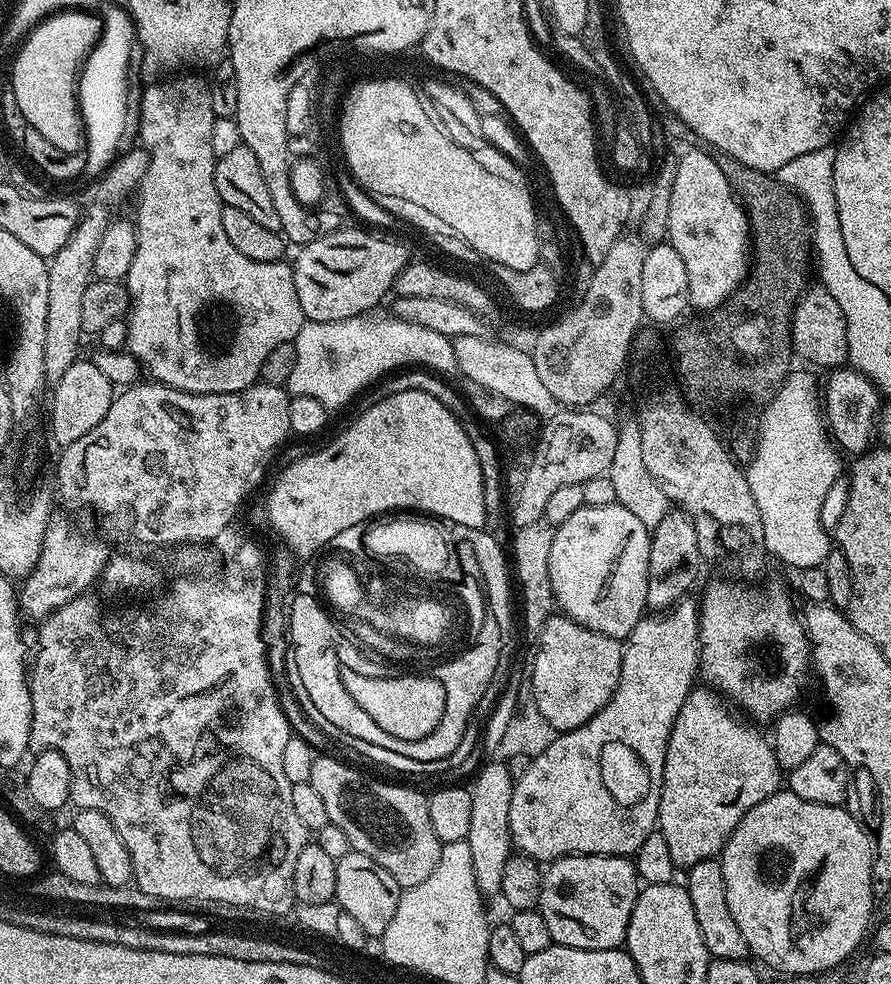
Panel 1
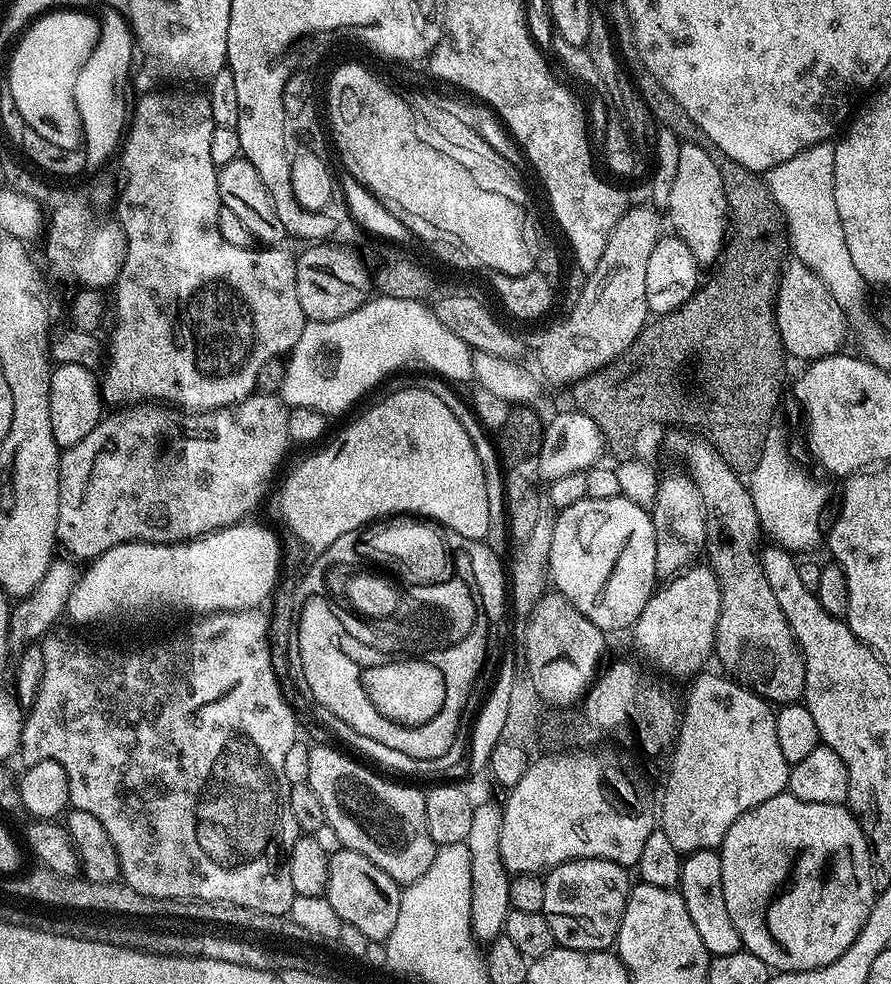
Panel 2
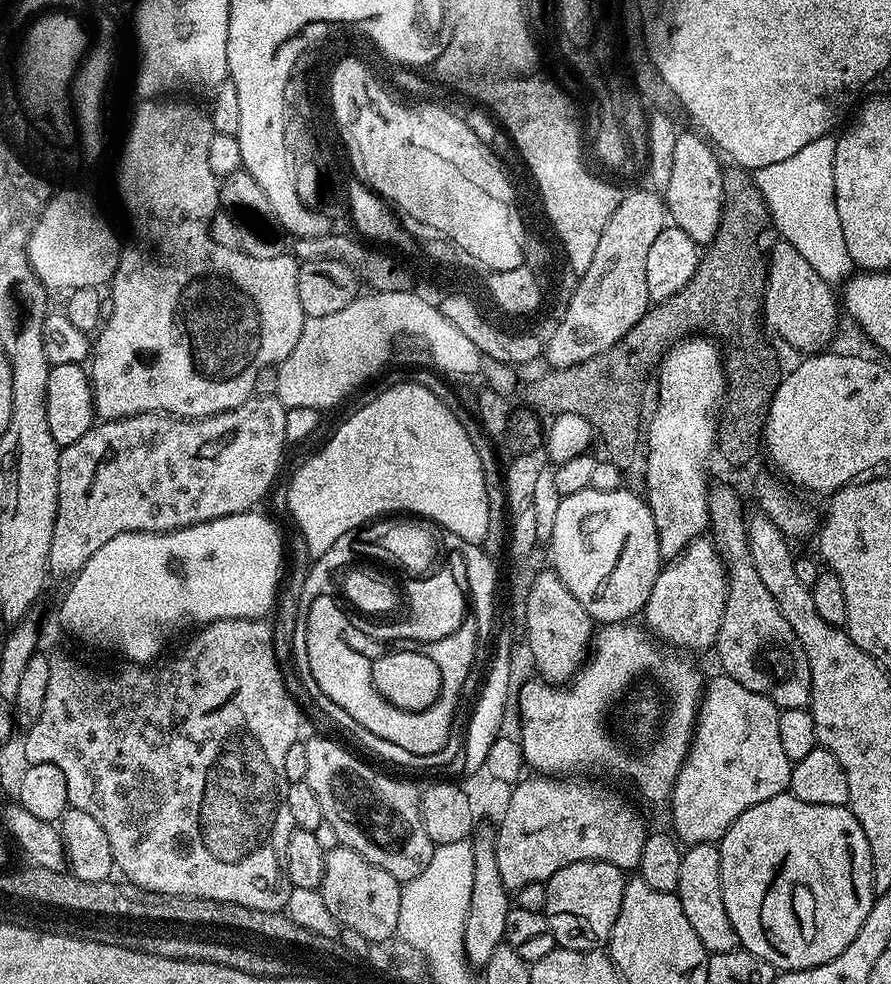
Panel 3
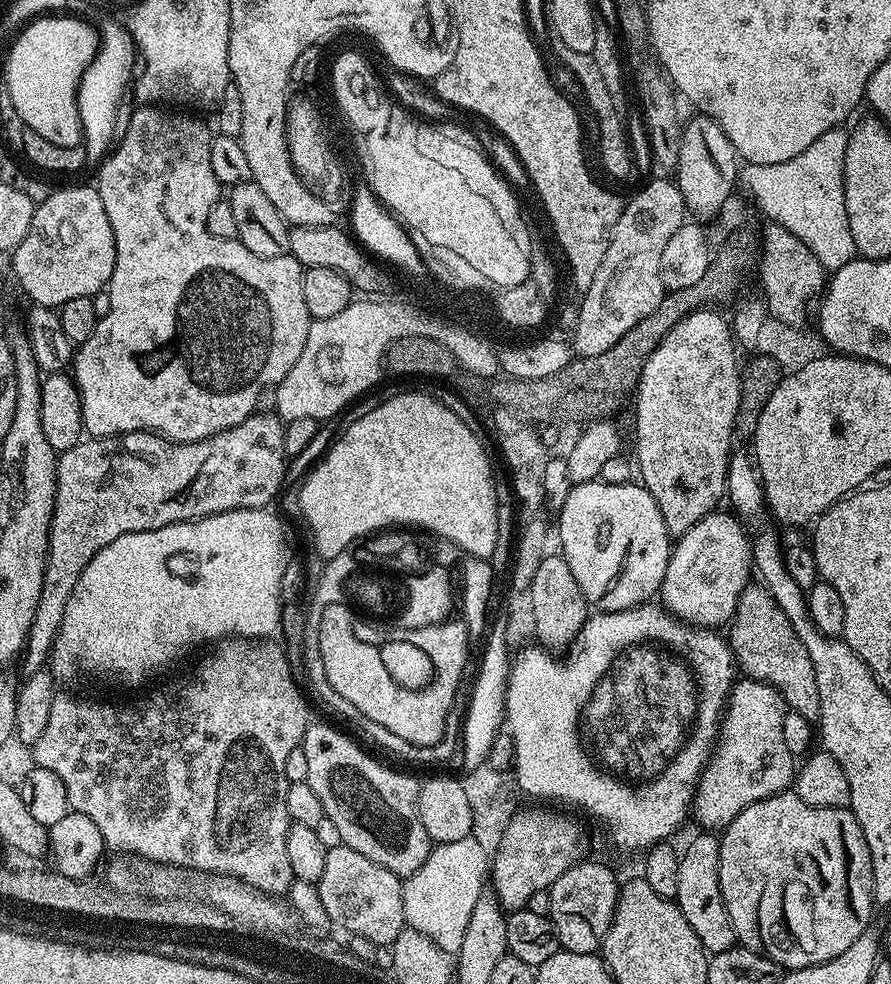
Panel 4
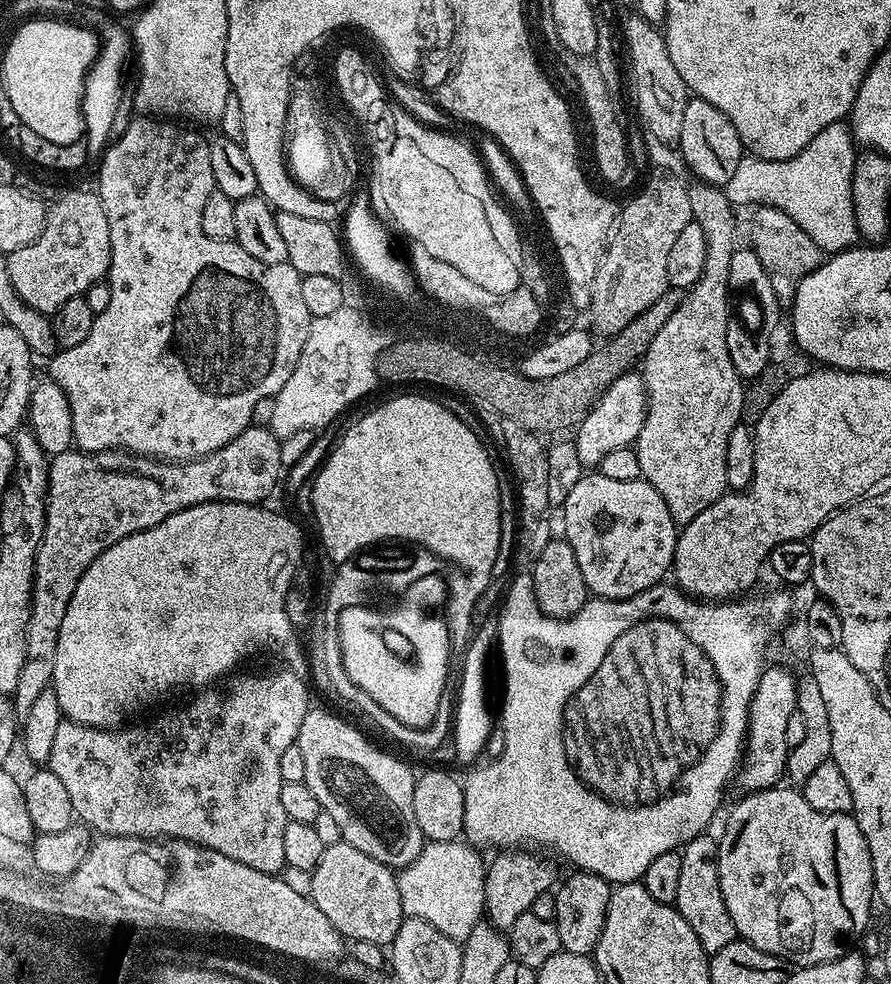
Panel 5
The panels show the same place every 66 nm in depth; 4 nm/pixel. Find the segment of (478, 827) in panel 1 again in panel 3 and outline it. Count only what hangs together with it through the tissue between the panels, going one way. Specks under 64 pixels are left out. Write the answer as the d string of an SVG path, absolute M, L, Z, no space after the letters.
M491 835L475 839L474 852L474 883L470 894L470 907L467 911L466 930L463 934L463 944L470 964L482 968L493 954L494 950L503 943L506 914L512 907L510 894L502 876L499 873L496 846Z

